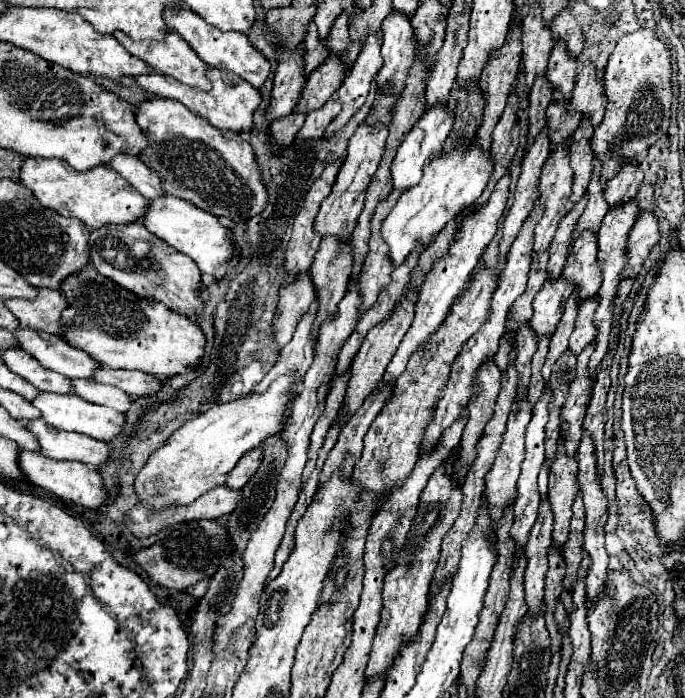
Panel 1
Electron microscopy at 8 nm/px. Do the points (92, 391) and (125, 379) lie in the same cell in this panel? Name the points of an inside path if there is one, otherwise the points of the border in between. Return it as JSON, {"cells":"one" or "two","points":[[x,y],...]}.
{"cells":"two","points":[[92,379],[101,384],[116,386],[134,398]]}

